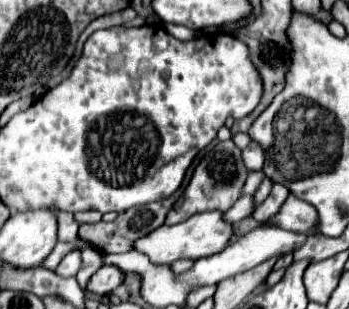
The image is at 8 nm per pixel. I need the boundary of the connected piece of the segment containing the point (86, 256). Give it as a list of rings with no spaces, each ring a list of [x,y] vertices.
[[[87,247],[87,249],[81,251],[81,259],[83,259],[83,265],[81,265],[79,273],[77,273],[77,281],[85,291],[89,277],[103,267],[103,259],[101,259],[101,255],[99,255],[95,249],[91,249],[91,247]]]

